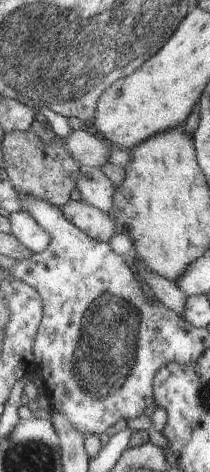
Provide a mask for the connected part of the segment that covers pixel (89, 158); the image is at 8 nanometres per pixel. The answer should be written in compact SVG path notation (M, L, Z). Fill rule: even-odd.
M88 127L71 130L63 137L63 144L75 162L88 167L99 167L107 163L109 152L113 148L105 138Z

